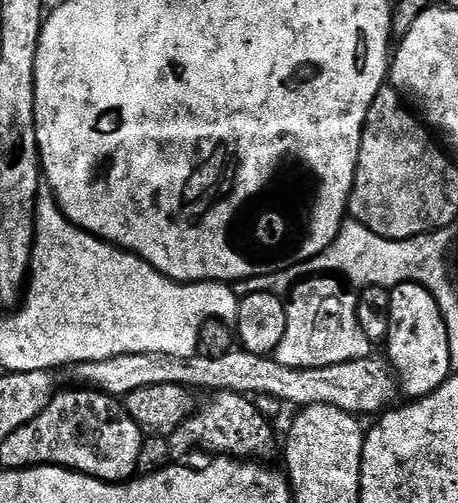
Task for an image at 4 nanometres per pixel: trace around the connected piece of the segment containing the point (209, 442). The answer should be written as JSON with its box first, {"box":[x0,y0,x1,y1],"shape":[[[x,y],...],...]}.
{"box":[169,392,276,463],"shape":[[[212,392],[208,397],[211,398],[208,399],[207,405],[200,404],[191,417],[185,419],[185,423],[181,423],[177,431],[173,431],[169,438],[172,458],[187,459],[183,457],[189,456],[195,445],[207,453],[215,453],[211,455],[254,459],[259,463],[266,462],[266,457],[271,457],[274,453],[276,456],[275,429],[248,394]]]}

